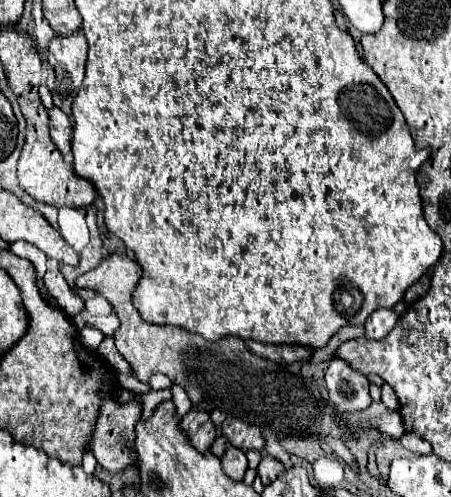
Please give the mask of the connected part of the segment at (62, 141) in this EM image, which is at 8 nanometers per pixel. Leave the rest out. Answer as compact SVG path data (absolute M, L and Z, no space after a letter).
M52 107L48 111L48 117L50 117L50 121L48 121L50 137L52 137L54 145L60 149L62 155L70 155L70 131L72 131L70 119L58 107Z

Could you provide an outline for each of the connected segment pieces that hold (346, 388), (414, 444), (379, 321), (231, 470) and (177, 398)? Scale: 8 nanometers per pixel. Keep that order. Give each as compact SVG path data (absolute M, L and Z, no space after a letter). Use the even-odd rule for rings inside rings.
M340 359L330 361L324 379L330 393L330 401L340 413L370 407L372 399L368 393L368 379L362 373L346 367L346 363L342 363Z
M406 433L406 435L400 439L400 443L404 445L404 449L408 449L408 451L412 451L412 453L418 453L418 455L432 453L432 445L430 445L426 439L422 439L422 437L414 435L414 433Z
M392 309L374 311L374 315L370 315L370 319L364 325L366 327L366 337L370 337L370 339L386 337L394 329L396 321L398 321L398 317L396 317L396 313Z
M228 445L226 453L224 453L224 457L222 457L220 461L222 461L224 473L226 473L232 481L242 481L246 469L248 469L248 461L246 461L246 455L244 455L242 449Z
M174 385L174 387L172 387L172 395L174 395L172 401L174 401L174 405L176 405L178 417L184 417L184 415L192 409L192 403L190 403L186 391L184 391L180 385Z

